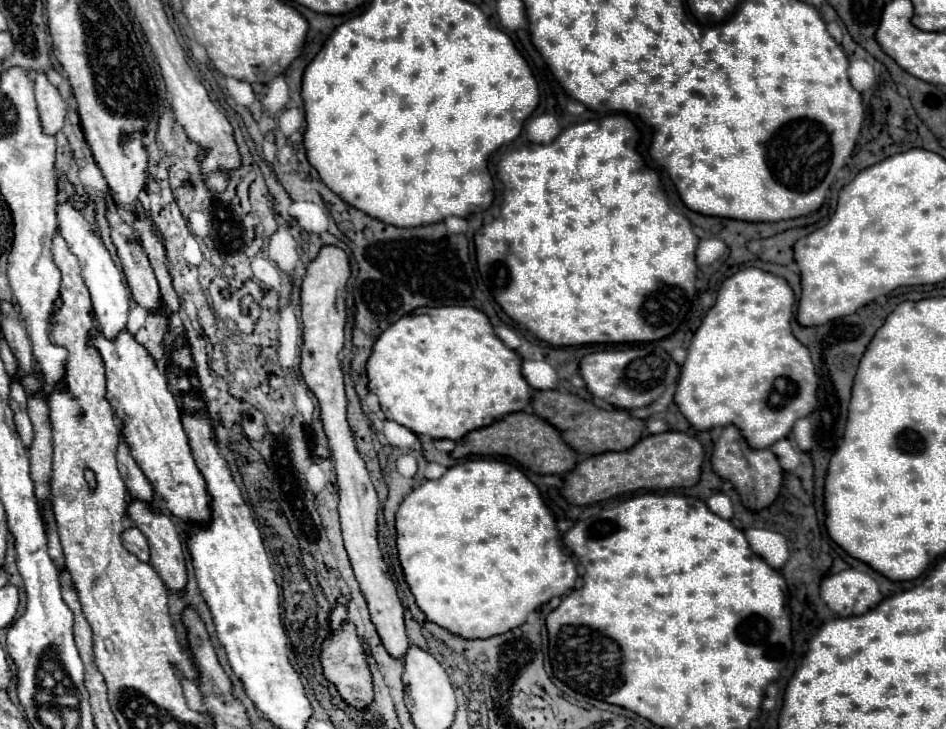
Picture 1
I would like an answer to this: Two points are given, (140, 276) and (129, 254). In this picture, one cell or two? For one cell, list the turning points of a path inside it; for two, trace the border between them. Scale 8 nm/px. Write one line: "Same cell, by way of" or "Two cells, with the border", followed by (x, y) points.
Same cell, by way of (131, 265)

